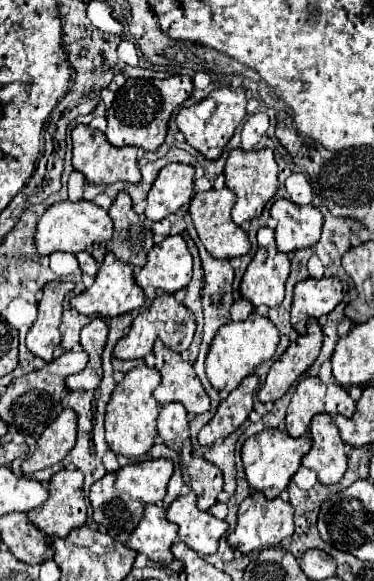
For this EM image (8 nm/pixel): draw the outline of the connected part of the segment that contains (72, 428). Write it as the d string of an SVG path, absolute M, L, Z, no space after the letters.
M70 408L62 410L58 418L42 432L34 454L22 462L22 472L32 474L60 462L76 444L76 430L78 430L76 422L78 416L74 410Z

